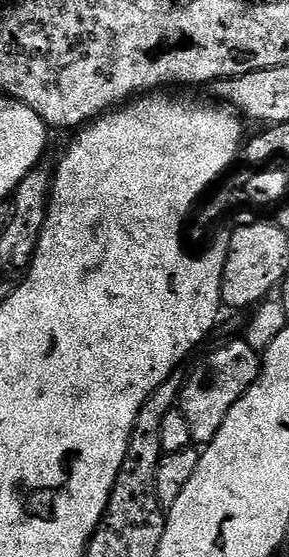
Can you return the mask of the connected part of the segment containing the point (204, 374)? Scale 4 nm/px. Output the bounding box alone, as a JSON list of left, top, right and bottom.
[179,338,261,446]

